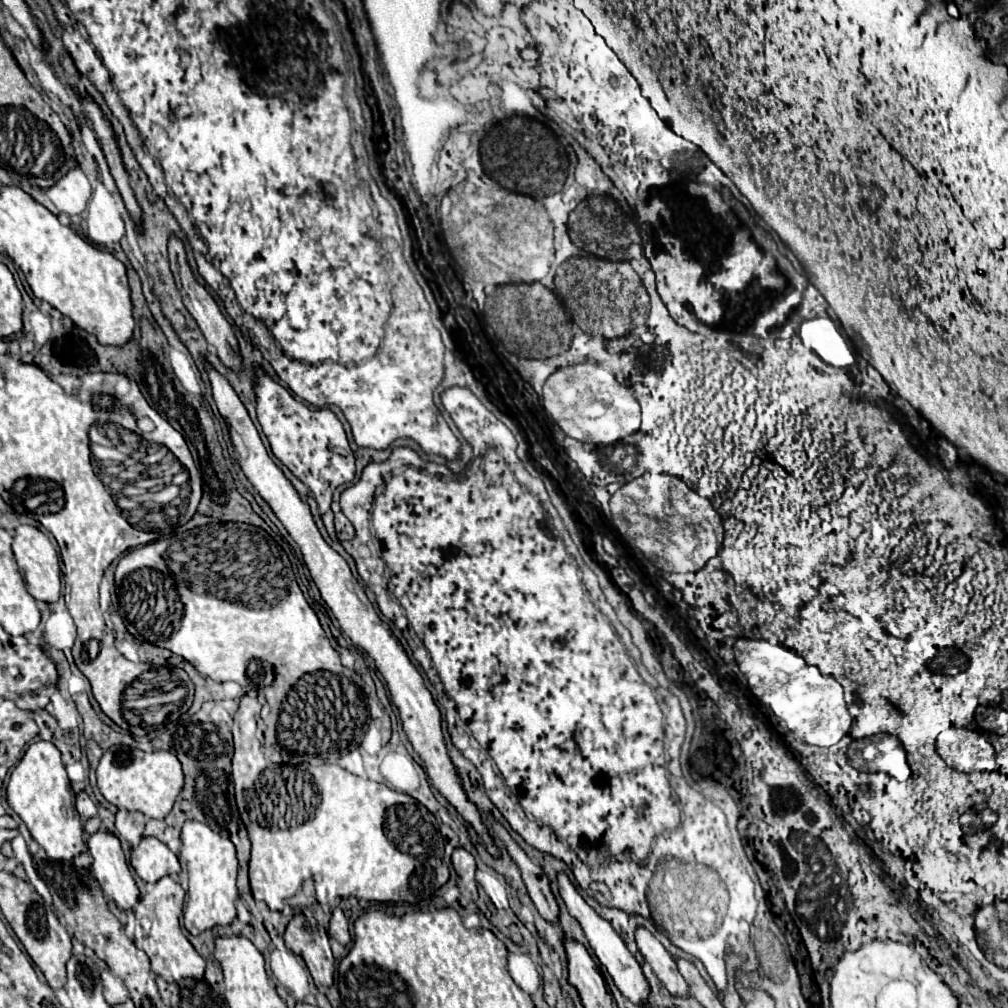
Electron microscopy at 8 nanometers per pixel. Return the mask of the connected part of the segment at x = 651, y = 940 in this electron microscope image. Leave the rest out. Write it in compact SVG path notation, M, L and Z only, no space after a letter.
M645 928L637 930L637 946L639 946L643 958L651 964L659 982L673 996L681 996L681 998L691 996L689 986L685 984L685 978L677 972L677 964L675 964L673 956L663 948L663 944L649 930L645 930Z

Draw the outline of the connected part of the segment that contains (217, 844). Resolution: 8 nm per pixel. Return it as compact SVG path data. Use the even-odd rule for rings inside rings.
M185 822L181 830L181 856L189 870L189 902L185 906L185 928L197 936L213 926L229 926L235 920L235 900L237 900L237 856L235 846L228 832L213 832L201 822Z

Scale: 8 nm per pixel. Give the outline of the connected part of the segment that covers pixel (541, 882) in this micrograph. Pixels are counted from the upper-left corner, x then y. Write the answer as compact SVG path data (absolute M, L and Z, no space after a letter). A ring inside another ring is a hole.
M491 818L491 822L493 822L493 830L495 830L497 838L499 838L499 840L503 840L503 844L507 846L507 850L509 850L511 858L517 862L517 866L519 866L519 870L521 870L521 876L523 876L523 882L525 882L525 886L527 886L527 892L529 892L531 900L535 902L535 906L537 906L539 914L541 914L549 924L559 924L559 906L557 906L557 900L555 900L555 896L553 896L553 892L551 892L549 880L547 880L545 872L541 870L541 866L539 866L539 864L535 864L533 860L529 860L529 856L527 856L527 854L525 854L525 852L523 852L515 842L513 842L513 838L507 834L507 830L505 830L499 822L495 822L493 818Z

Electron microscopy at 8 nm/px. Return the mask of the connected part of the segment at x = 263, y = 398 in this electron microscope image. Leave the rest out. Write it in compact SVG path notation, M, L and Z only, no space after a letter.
M257 366L255 368L255 398L257 420L267 436L273 454L313 492L319 508L329 508L331 496L339 484L353 480L353 452L349 448L343 424L329 408L309 410L303 402L297 402L283 386L271 380L271 376Z

